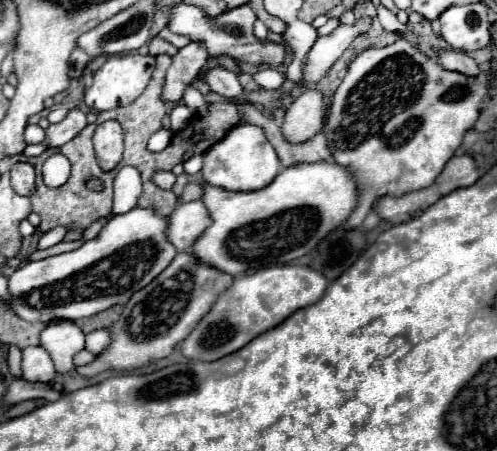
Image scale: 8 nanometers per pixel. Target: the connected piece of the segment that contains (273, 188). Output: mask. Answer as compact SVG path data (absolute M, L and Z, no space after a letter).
M335 161L295 163L293 167L281 169L281 173L267 187L261 187L257 191L227 191L207 185L203 203L213 217L213 225L195 241L189 253L193 253L201 263L207 263L231 275L241 275L247 269L271 267L275 263L289 263L313 251L317 243L325 239L325 235L341 227L357 207L357 199L359 191L355 175Z

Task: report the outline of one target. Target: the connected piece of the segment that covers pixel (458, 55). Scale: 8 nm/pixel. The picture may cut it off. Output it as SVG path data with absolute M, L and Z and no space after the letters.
M439 49L439 65L449 71L459 71L465 75L479 75L481 69L477 63L465 53L465 51L455 51L455 49Z

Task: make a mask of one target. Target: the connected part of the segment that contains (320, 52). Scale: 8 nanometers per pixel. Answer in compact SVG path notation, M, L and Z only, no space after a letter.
M361 19L355 25L339 25L329 35L319 37L303 63L303 85L317 83L331 65L343 55L343 51L351 45L351 41L369 29L369 19Z

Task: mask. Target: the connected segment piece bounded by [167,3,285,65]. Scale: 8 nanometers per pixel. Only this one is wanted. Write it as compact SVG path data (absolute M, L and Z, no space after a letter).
M179 3L175 7L171 7L171 17L167 27L173 33L181 33L181 35L189 35L193 41L201 39L205 41L209 55L229 55L233 59L243 59L249 63L267 63L267 65L279 65L283 63L285 57L285 45L281 43L269 43L269 41L259 41L253 35L253 21L257 19L257 15L253 13L253 9L249 5L241 5L237 9L231 9L223 15L207 17L199 7L195 5L185 5Z

